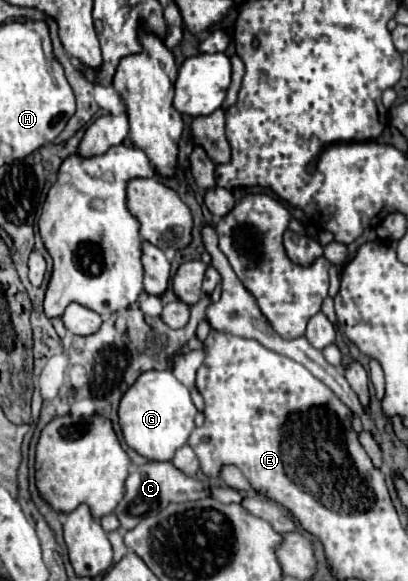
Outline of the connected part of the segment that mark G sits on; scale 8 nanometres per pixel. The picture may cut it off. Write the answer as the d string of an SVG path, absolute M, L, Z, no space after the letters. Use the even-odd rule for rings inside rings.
M169 369L141 373L141 377L137 377L137 381L123 393L123 397L119 401L119 411L117 411L125 443L133 451L143 455L145 459L157 461L157 463L159 461L171 461L175 451L187 443L191 431L195 429L195 413L197 413L197 409L195 409L195 405L191 401L189 389L181 381L177 381Z

